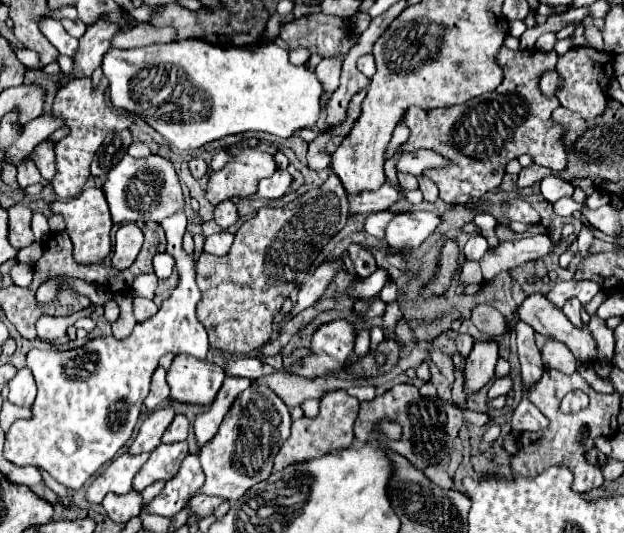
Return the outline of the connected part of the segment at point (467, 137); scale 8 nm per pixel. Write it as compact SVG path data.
M503 46L497 54L497 62L503 68L505 78L493 94L449 108L421 110L413 106L401 120L411 132L401 148L403 152L427 148L449 160L449 168L425 170L425 176L437 184L439 198L447 204L479 202L485 192L499 188L507 162L521 154L533 156L535 164L547 166L553 172L567 166L567 152L563 146L565 126L551 118L559 102L539 90L541 76L557 64L555 50L509 50Z

